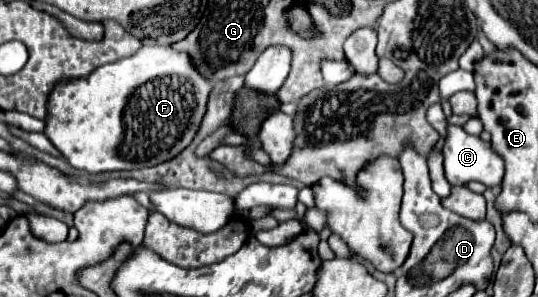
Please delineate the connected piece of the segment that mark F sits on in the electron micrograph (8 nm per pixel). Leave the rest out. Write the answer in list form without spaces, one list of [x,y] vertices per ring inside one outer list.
[[[166,44],[142,46],[138,54],[104,64],[86,78],[56,84],[48,102],[44,134],[74,168],[90,174],[158,166],[176,158],[194,140],[206,114],[210,90],[210,80],[194,68],[192,58],[186,52],[178,52]]]

